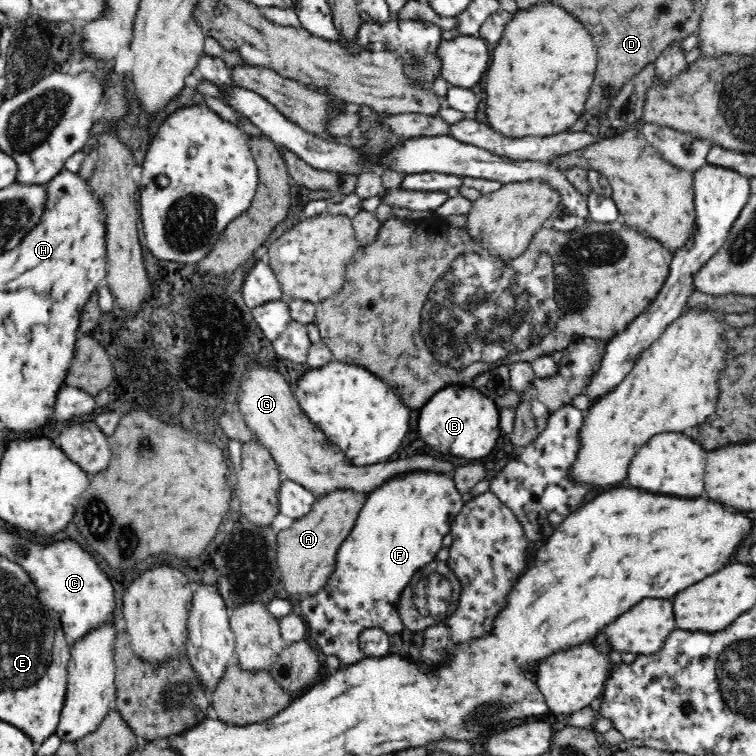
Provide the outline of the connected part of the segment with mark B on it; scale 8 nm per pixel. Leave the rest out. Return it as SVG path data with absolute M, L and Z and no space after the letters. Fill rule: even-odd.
M455 385L444 388L420 408L420 434L422 440L440 454L450 454L464 460L483 459L492 454L502 437L500 417L503 416L496 401L472 387Z

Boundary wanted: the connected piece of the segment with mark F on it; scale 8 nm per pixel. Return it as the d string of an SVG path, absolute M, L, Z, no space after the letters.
M432 470L392 476L392 480L386 480L386 484L380 484L380 488L374 488L368 494L354 528L336 554L336 566L328 582L316 594L302 598L297 605L297 611L310 626L308 639L319 652L326 656L334 654L344 666L349 666L365 658L359 641L363 630L379 628L392 635L404 629L398 617L400 593L421 566L435 560L434 556L443 547L442 538L450 532L451 524L463 506L453 473L442 474Z

